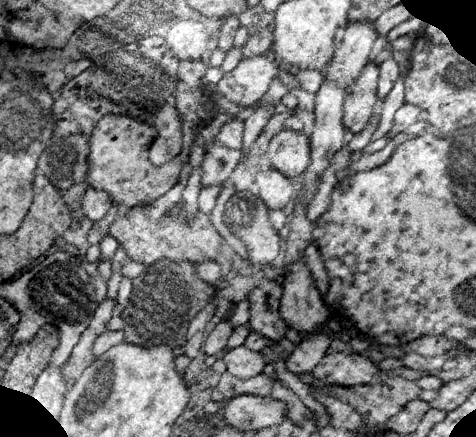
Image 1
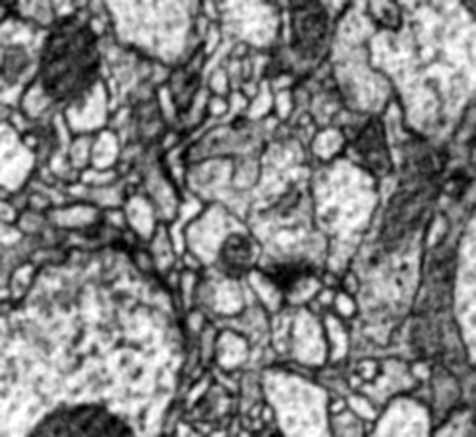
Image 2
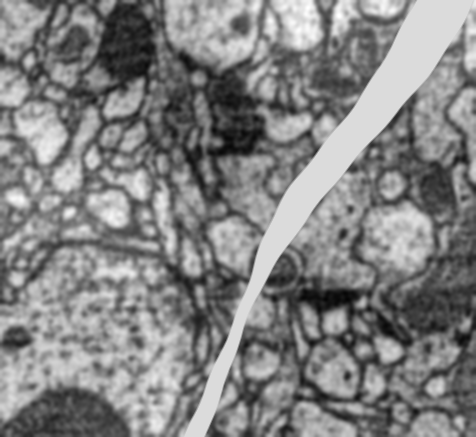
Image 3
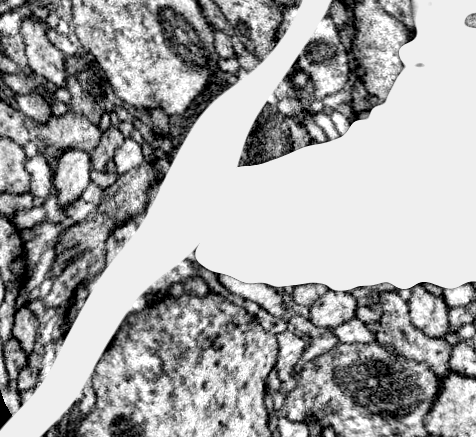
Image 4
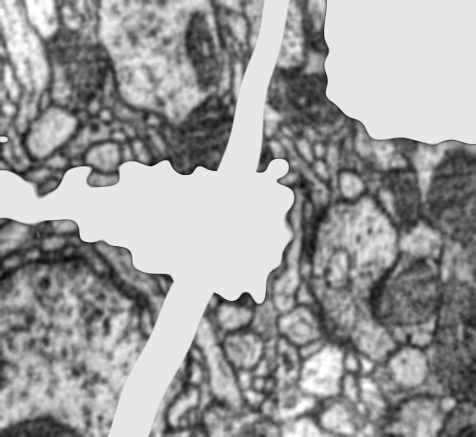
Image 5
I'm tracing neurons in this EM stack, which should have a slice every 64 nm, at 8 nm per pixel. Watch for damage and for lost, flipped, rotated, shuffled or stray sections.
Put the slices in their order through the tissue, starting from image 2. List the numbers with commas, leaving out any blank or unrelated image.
2, 3, 1, 5, 4

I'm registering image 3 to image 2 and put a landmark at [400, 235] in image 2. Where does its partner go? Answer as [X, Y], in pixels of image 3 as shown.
[451, 283]

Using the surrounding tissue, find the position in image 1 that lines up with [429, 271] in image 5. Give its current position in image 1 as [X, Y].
[95, 75]

